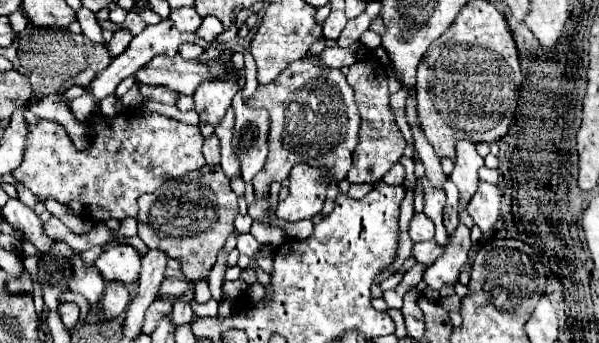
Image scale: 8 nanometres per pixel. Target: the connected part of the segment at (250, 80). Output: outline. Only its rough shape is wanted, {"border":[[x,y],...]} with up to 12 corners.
{"border":[[245,50],[245,86],[243,100],[257,90],[255,60]]}

